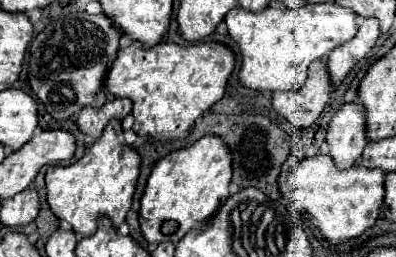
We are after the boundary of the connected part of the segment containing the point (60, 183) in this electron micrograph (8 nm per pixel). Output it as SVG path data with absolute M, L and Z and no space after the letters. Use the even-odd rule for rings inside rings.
M111 121L105 127L103 135L85 151L85 155L77 163L55 165L47 169L47 203L53 215L81 237L95 233L99 217L109 217L113 227L119 229L119 225L125 221L127 211L131 209L137 175L139 155L133 147L127 147L123 143L121 123Z

